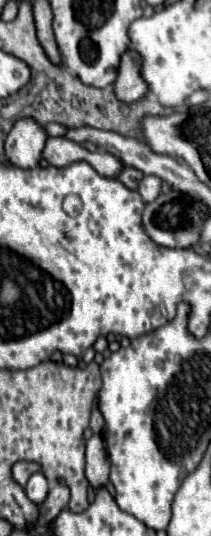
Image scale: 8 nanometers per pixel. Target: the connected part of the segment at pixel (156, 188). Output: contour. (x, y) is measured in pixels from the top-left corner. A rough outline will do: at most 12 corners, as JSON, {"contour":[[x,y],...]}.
{"contour":[[143,176],[137,192],[145,202],[161,194],[157,176]]}

